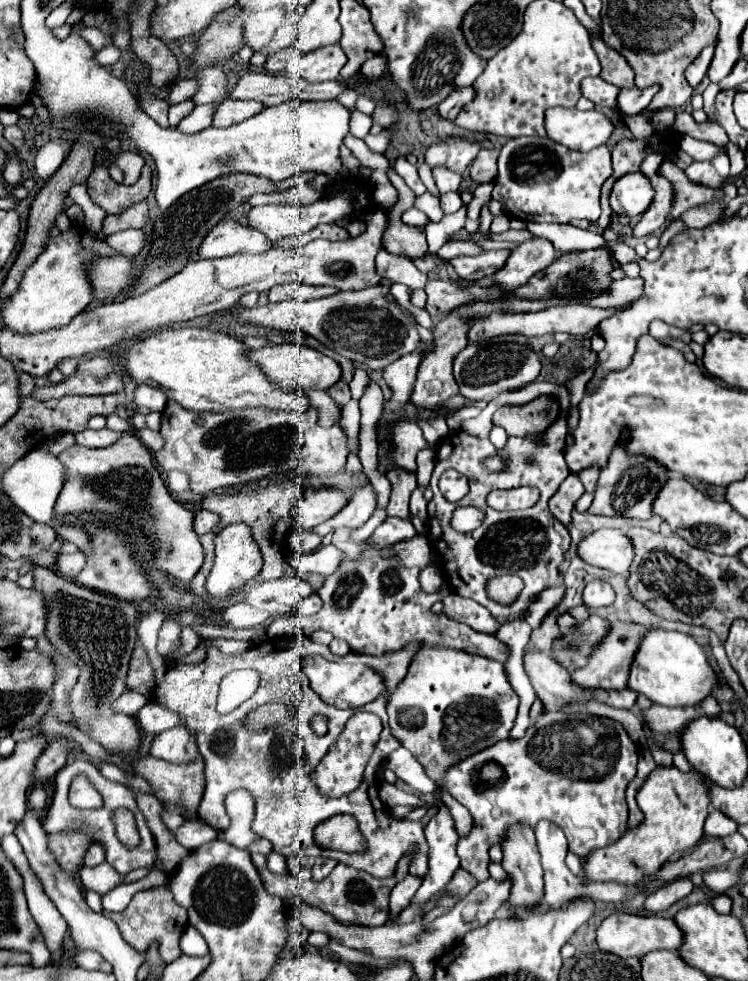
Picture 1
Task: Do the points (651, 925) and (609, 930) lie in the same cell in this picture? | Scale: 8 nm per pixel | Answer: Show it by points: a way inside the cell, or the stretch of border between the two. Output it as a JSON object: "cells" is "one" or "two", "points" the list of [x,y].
{"cells":"one","points":[[613,931]]}

